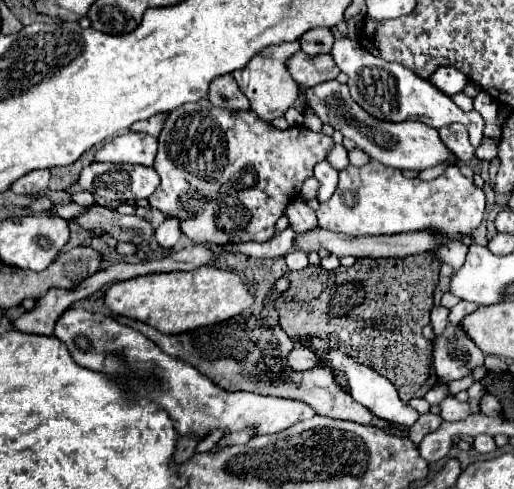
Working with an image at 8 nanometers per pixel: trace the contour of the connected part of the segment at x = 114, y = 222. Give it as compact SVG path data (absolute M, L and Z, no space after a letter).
M99 204L87 206L83 214L73 218L73 222L85 230L101 228L117 242L133 242L135 246L143 246L153 238L153 228L147 220L141 220L139 216L125 216Z

